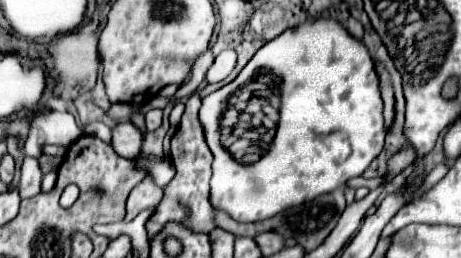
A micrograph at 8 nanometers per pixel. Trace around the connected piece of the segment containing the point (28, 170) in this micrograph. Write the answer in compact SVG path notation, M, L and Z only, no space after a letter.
M25 157L23 167L21 167L21 179L19 179L21 199L39 195L41 193L41 179L43 179L43 173L39 169L39 163L31 157Z

